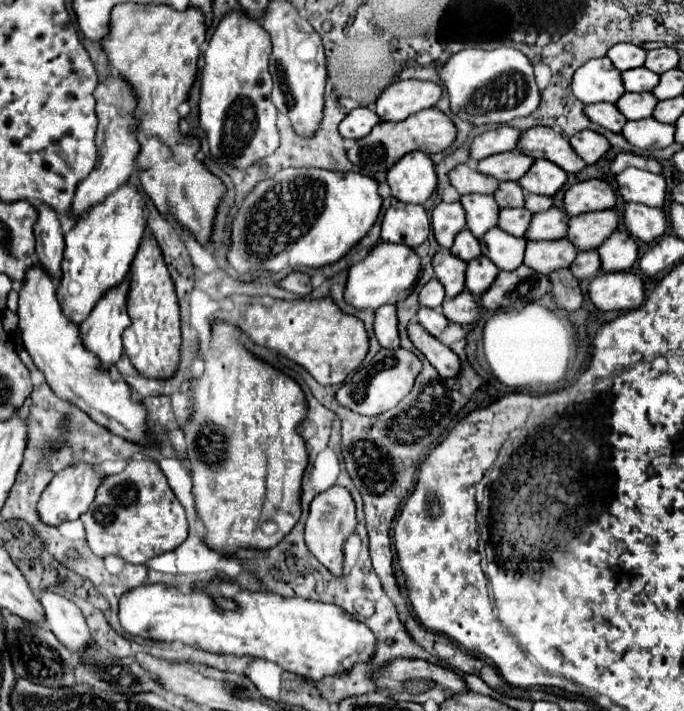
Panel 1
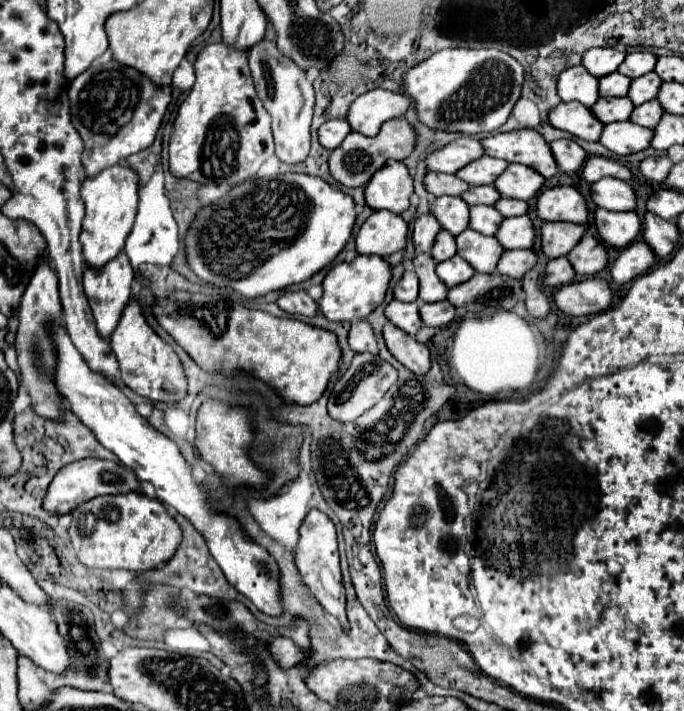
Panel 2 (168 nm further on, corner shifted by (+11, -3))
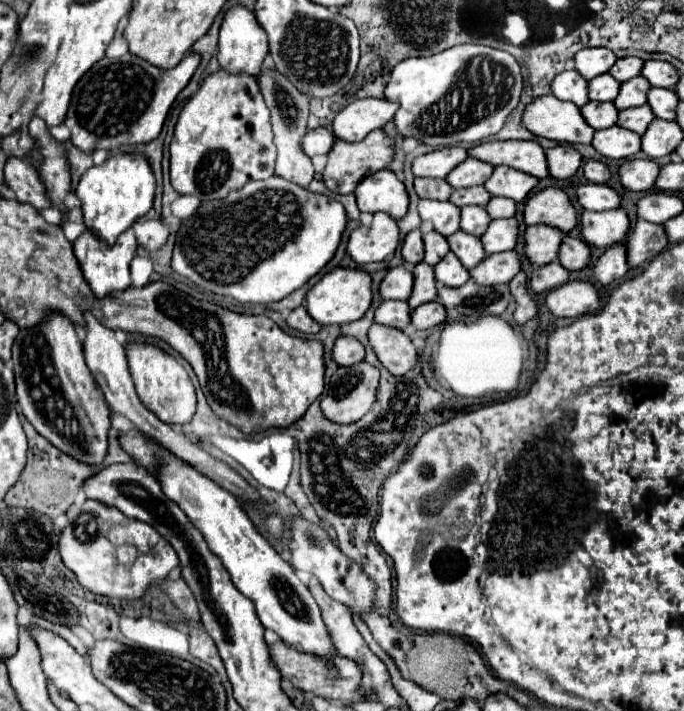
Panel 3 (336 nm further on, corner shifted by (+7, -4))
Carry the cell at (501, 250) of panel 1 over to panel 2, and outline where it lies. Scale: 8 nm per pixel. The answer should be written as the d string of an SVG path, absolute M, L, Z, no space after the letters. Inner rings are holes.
M469 228L461 232L461 236L457 236L455 240L457 254L461 254L461 258L465 258L475 268L475 272L493 274L497 270L497 262L505 248L499 244L495 236L481 236L479 232Z

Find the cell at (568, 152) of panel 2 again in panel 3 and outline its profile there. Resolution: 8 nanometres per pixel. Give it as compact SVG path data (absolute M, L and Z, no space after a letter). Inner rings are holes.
M557 145L553 149L547 149L547 169L555 179L573 177L581 163L581 155L571 145Z

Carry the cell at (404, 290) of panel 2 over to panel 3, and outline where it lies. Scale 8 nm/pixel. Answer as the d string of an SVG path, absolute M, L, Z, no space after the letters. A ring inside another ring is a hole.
M403 265L389 269L387 275L383 277L383 281L379 283L379 295L383 299L407 301L411 289L413 289L413 275Z

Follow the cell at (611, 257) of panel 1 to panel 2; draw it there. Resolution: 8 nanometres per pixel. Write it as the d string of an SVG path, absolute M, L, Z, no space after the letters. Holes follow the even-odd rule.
M583 236L583 240L573 248L573 254L569 254L569 260L577 274L581 276L593 276L607 268L609 264L609 252L605 244L599 238Z

